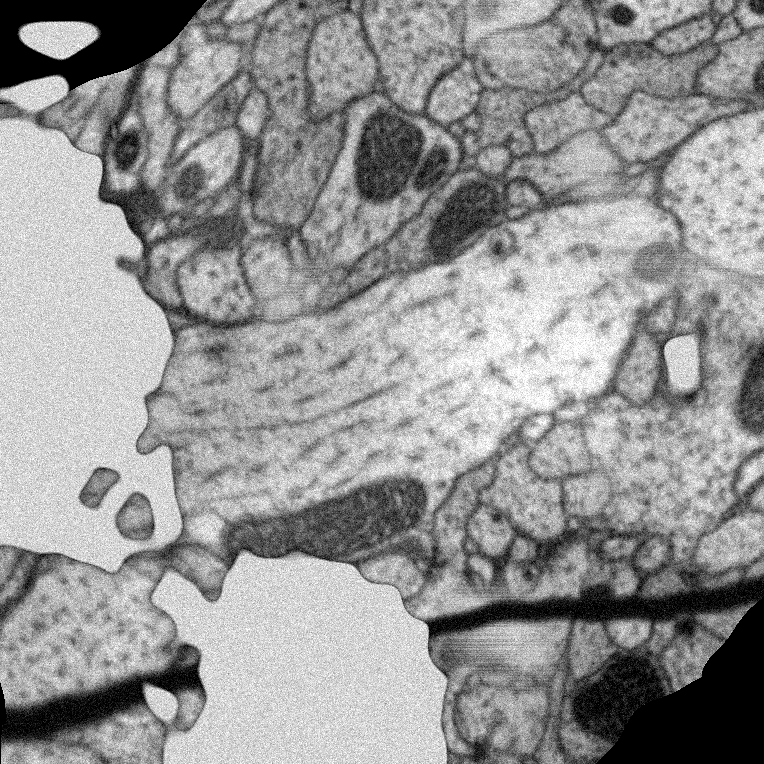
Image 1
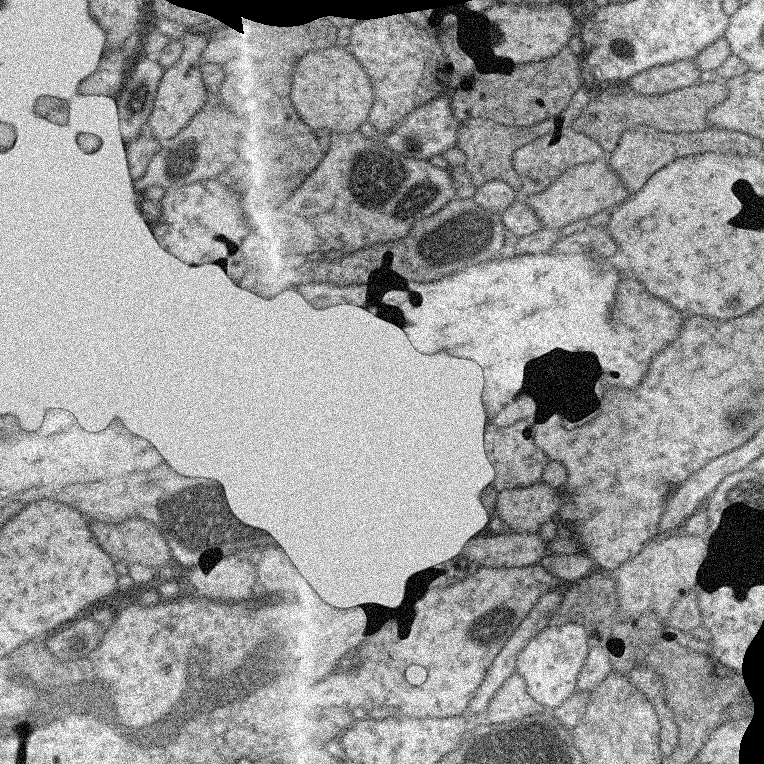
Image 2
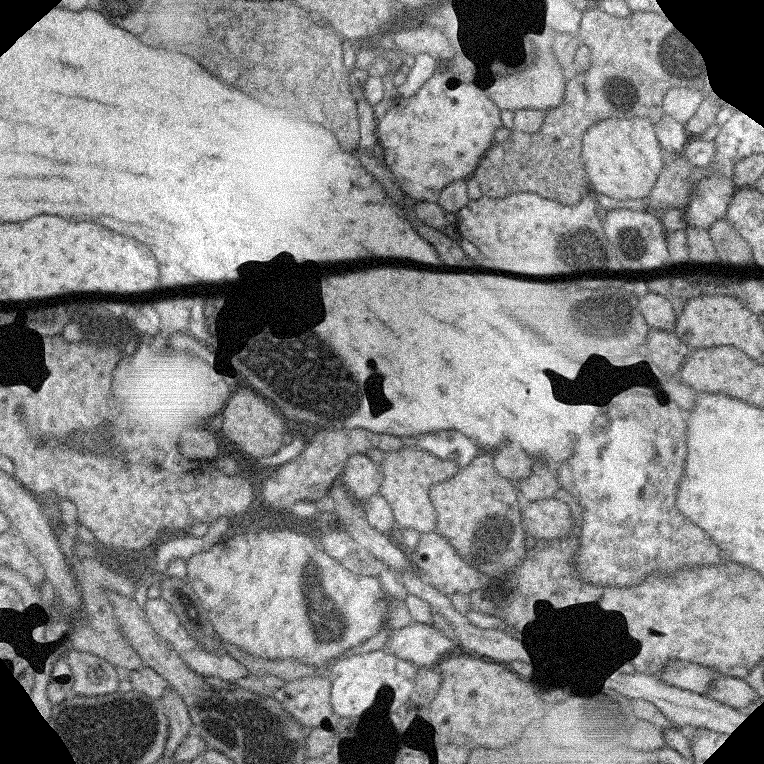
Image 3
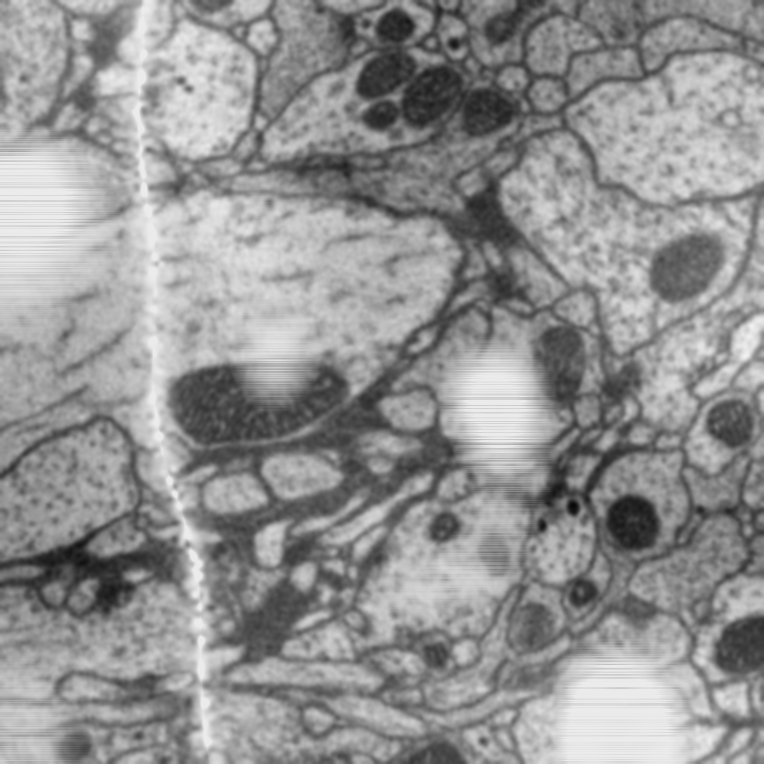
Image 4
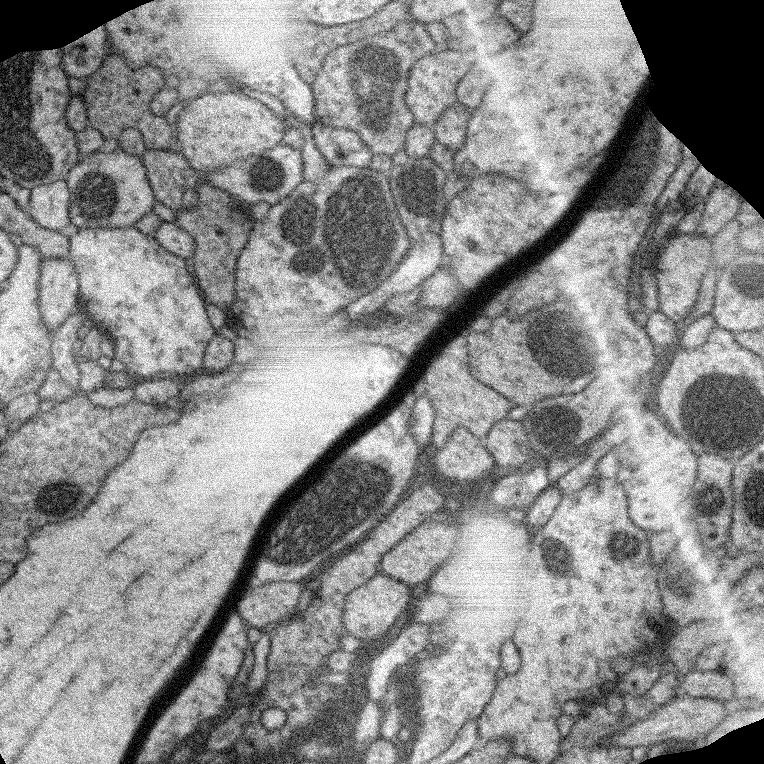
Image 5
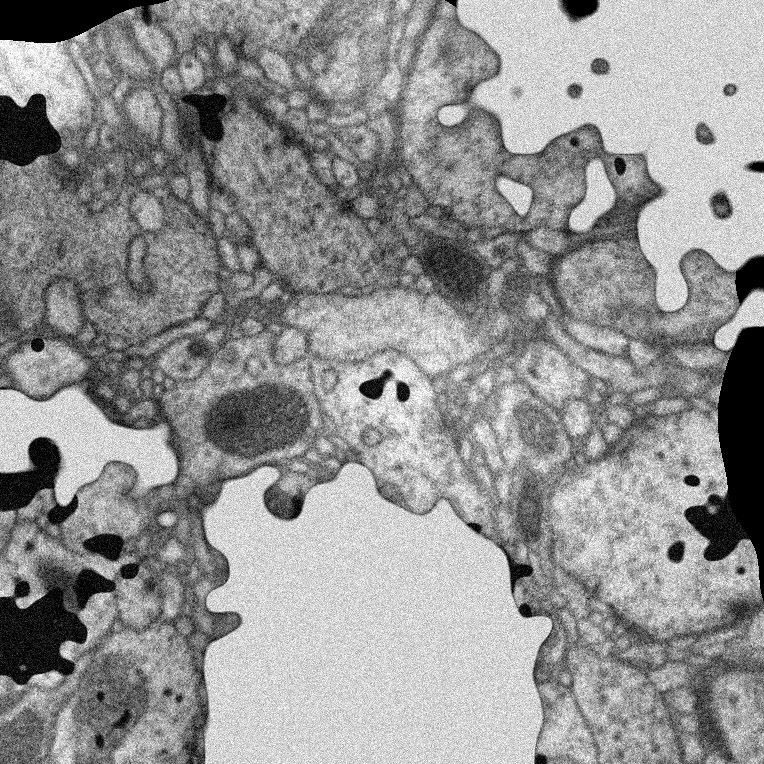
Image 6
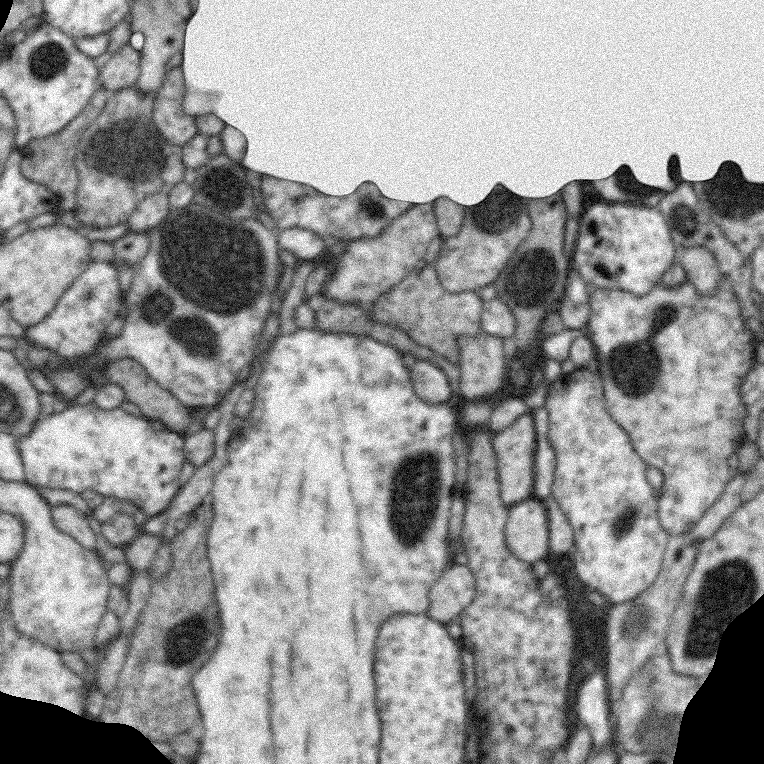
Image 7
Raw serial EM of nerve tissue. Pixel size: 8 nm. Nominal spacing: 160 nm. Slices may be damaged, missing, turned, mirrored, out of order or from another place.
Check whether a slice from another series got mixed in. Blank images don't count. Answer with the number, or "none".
6

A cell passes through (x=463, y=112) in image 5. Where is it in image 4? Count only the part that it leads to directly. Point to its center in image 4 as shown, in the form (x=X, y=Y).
(x=547, y=95)

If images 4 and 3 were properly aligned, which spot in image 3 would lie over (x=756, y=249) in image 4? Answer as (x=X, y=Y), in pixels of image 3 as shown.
(x=716, y=608)

